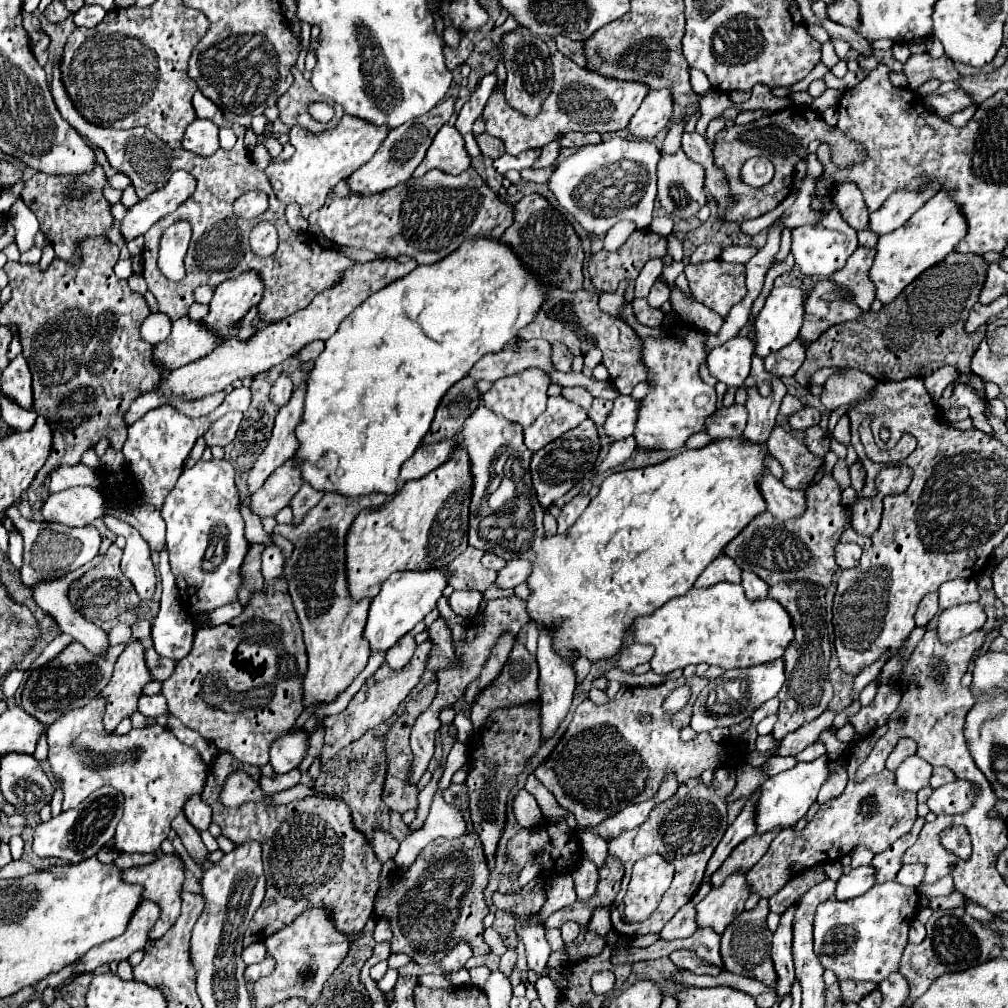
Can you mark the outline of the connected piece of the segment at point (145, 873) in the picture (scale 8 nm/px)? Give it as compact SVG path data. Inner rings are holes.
M162 855L160 859L156 859L150 865L124 869L122 881L128 881L132 885L142 885L142 897L148 899L148 901L154 901L160 907L160 917L148 933L150 941L160 939L180 915L180 891L182 891L182 883L184 883L184 871L182 871L182 865L180 865L180 857L178 855Z

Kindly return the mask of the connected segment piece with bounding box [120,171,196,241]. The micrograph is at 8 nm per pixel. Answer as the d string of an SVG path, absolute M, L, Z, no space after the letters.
M176 171L168 185L150 193L132 205L124 219L120 221L120 233L126 241L144 235L156 221L178 209L182 201L186 201L194 193L194 177L186 171Z

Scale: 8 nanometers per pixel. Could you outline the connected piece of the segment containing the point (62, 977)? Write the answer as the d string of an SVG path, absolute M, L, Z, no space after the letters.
M78 961L72 963L72 965L64 967L62 970L60 970L57 973L50 974L48 977L46 977L38 984L36 984L35 985L36 993L38 995L41 995L41 993L44 991L46 987L52 987L55 989L58 985L61 984L61 982L65 981L70 977L77 962Z

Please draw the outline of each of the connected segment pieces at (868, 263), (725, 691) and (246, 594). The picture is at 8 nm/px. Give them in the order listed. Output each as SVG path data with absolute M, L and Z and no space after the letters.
M858 247L846 261L844 269L838 269L838 273L830 277L838 285L838 289L826 293L826 301L830 303L842 297L850 297L866 313L876 297L874 295L876 287L868 277L868 269L872 267L872 261L874 261L874 249Z
M782 659L774 661L772 665L764 663L764 665L748 667L748 669L724 671L720 677L710 679L710 683L696 697L696 703L692 707L690 727L702 733L702 731L712 731L714 727L732 727L736 723L742 723L762 703L766 703L770 697L776 697L776 693L782 689L782 683L784 683Z
M250 545L246 559L240 567L240 575L242 575L242 585L238 589L238 601L244 605L248 603L250 595L254 589L264 587L264 579L260 573L260 555L264 551L264 545Z

